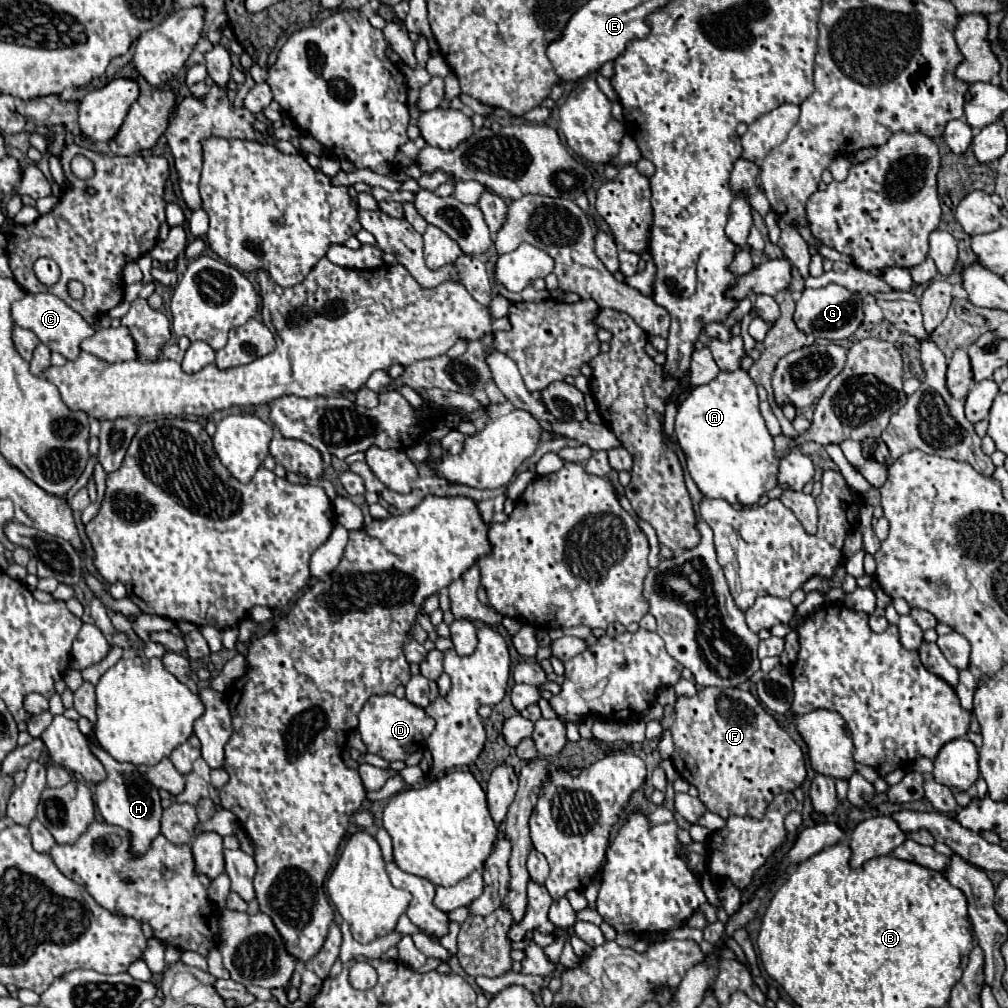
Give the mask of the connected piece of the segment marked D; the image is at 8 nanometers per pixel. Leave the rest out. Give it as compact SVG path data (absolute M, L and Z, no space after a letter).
M394 693L372 695L360 715L358 715L358 731L368 749L368 753L378 755L386 761L406 761L418 749L424 749L428 737L432 735L436 723L434 719L418 705L410 703L406 697L398 699Z

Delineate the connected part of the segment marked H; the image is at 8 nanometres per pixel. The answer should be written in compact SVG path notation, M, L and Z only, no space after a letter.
M92 745L94 755L102 761L106 767L108 779L96 785L96 807L106 823L118 825L130 833L130 853L132 857L146 855L150 843L160 835L160 819L162 819L162 807L160 797L156 793L156 787L150 785L132 763L120 763L114 757L110 757L106 751Z

